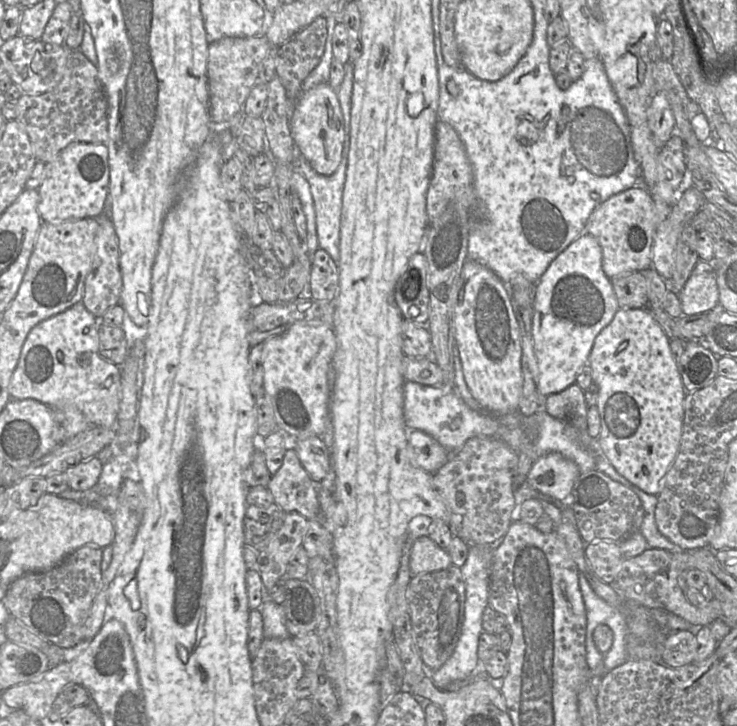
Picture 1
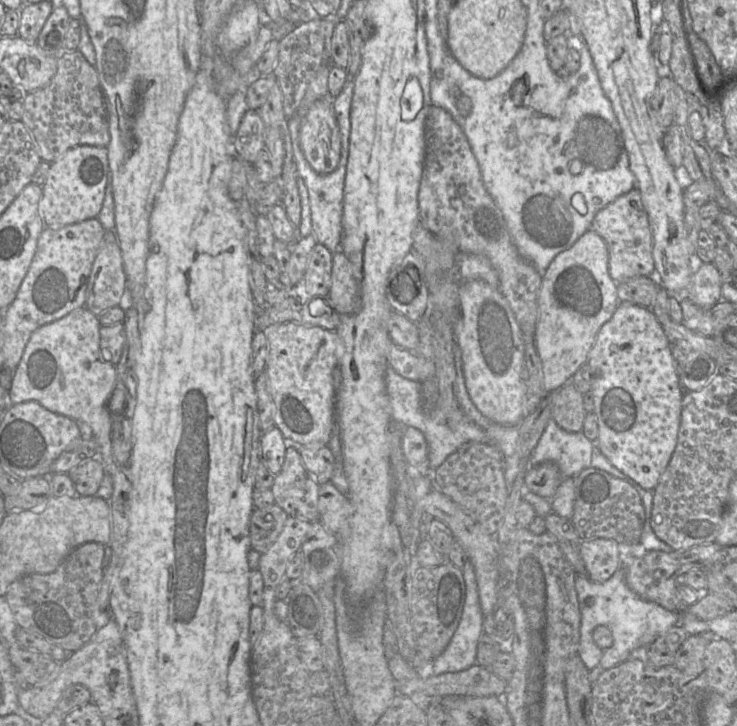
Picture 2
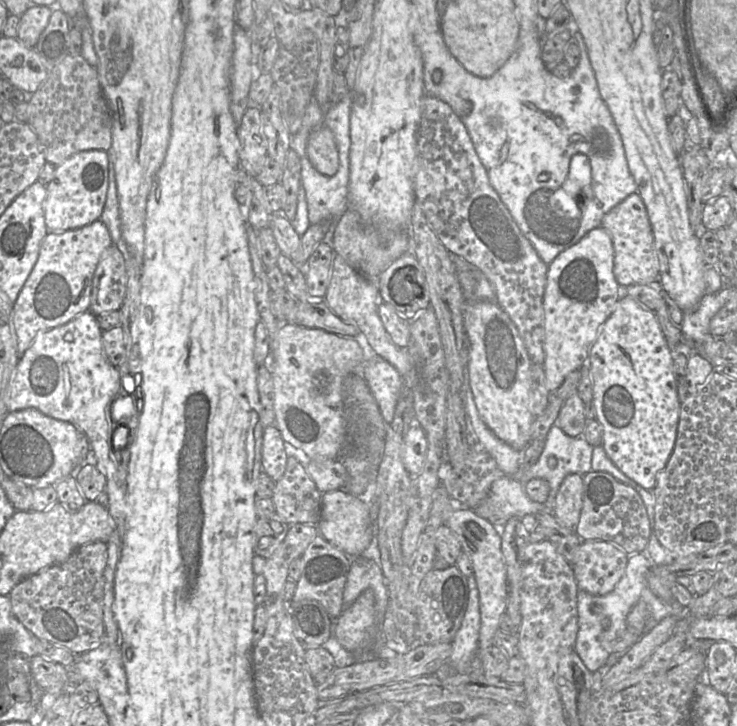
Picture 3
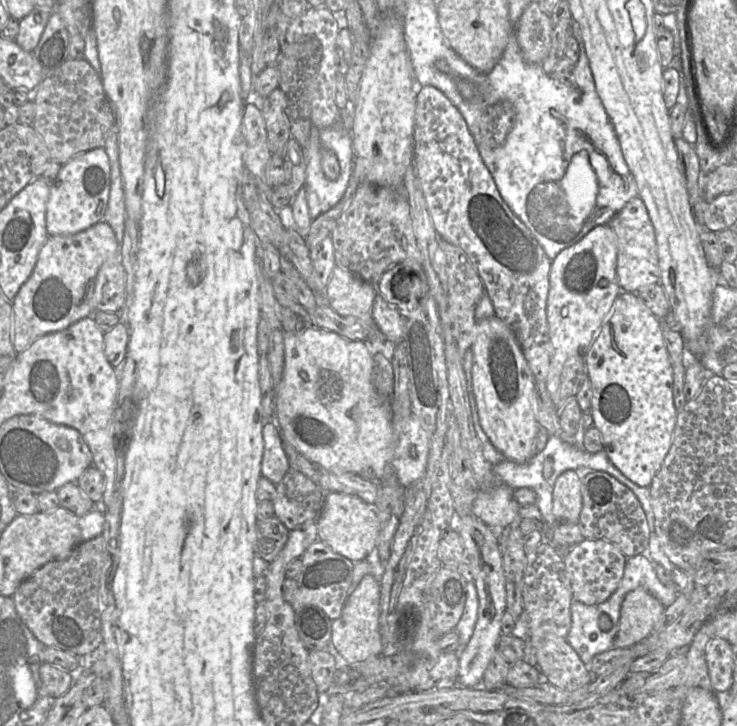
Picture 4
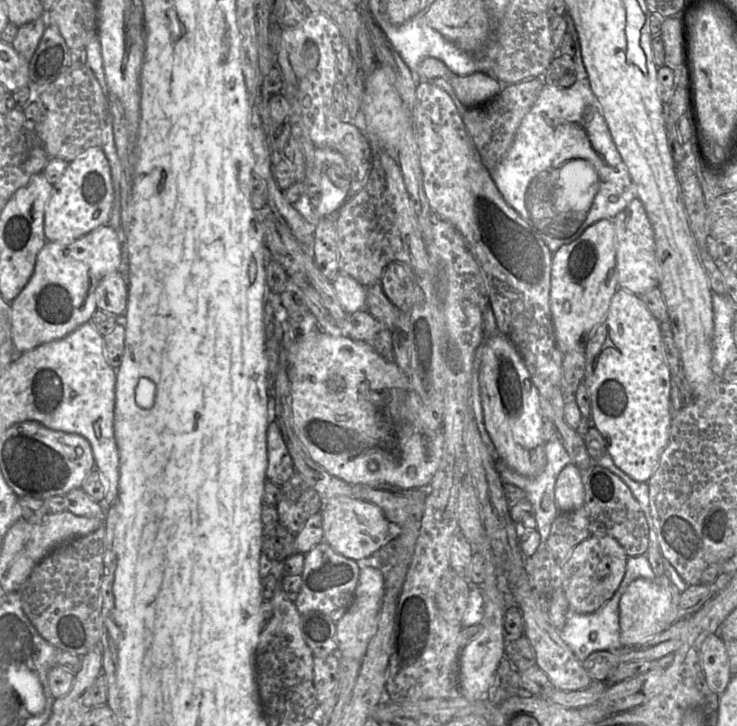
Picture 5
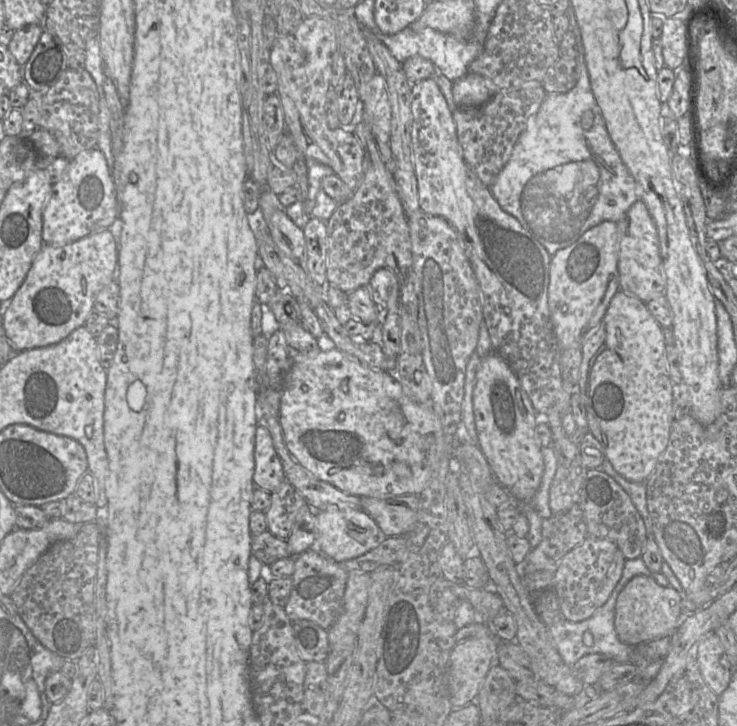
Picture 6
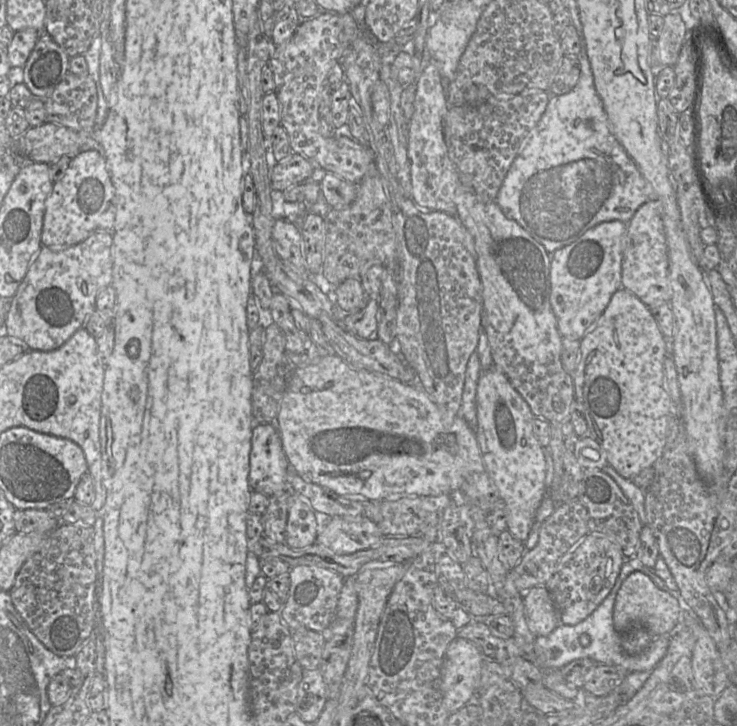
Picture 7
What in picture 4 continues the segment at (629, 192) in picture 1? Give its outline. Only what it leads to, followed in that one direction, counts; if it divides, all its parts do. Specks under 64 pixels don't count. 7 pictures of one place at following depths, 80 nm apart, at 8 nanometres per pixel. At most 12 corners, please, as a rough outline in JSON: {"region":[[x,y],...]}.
{"region":[[640,197],[607,224],[622,292],[660,283],[655,232]]}

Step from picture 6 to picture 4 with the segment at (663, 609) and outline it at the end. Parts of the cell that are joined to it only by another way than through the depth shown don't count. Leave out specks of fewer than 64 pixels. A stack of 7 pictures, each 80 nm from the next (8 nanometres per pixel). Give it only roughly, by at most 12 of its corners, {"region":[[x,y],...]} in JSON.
{"region":[[644,588],[621,605],[613,648],[653,631],[665,608]]}

